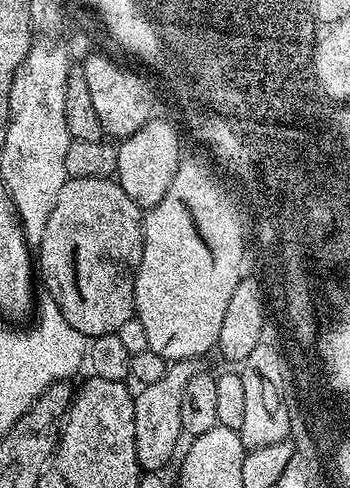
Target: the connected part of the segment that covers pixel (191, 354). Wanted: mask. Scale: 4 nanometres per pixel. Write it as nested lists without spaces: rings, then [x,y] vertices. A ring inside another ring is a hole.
[[[180,162],[165,197],[143,216],[143,252],[135,281],[140,292],[147,291],[147,303],[143,297],[136,298],[135,315],[141,321],[141,329],[147,331],[147,350],[168,361],[198,360],[210,347],[212,350],[218,344],[221,321],[225,321],[233,293],[239,290],[239,280],[244,275],[243,223],[235,212],[234,201],[201,164]]]

